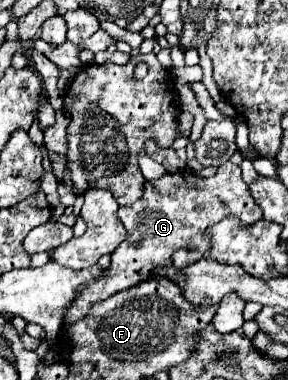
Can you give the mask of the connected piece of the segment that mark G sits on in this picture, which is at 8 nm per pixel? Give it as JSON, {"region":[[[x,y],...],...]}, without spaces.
{"region":[[[227,162],[217,168],[217,174],[211,178],[199,178],[191,174],[191,188],[185,188],[185,174],[165,174],[159,180],[151,180],[145,184],[143,198],[131,206],[119,208],[119,220],[127,230],[127,238],[113,252],[111,266],[103,272],[99,280],[87,284],[87,288],[79,290],[79,296],[71,302],[71,308],[63,312],[63,324],[73,324],[83,320],[95,302],[107,300],[115,292],[125,288],[133,288],[135,284],[149,280],[155,268],[163,268],[163,264],[173,262],[173,252],[179,248],[197,250],[201,254],[211,250],[211,240],[207,240],[205,232],[219,220],[227,216],[239,218],[243,224],[255,224],[263,218],[261,208],[255,204],[249,186],[241,178],[241,168]]]}

